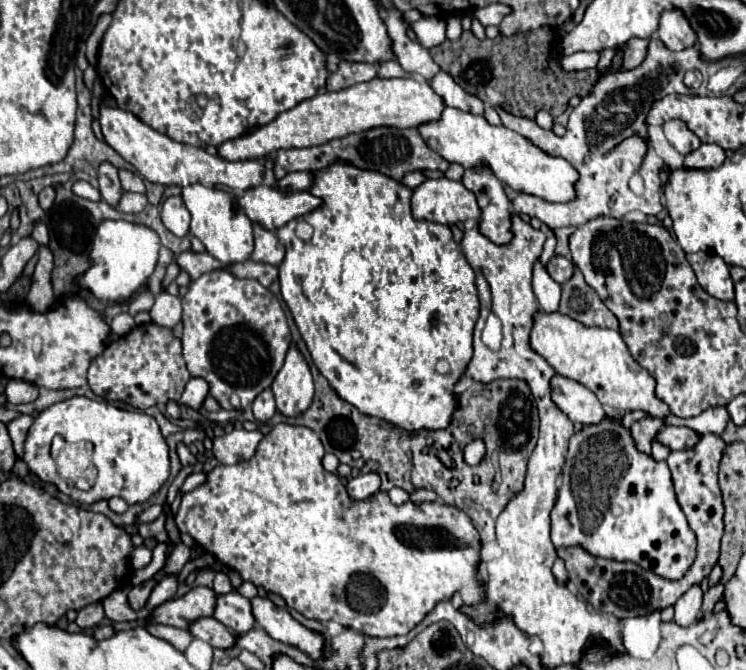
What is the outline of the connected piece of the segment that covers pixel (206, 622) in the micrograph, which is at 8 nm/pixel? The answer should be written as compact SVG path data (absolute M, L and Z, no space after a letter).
M200 618L200 620L196 620L194 624L190 624L190 632L196 638L206 640L214 648L222 648L222 650L234 648L234 644L238 640L236 634L232 634L222 622L214 620L214 618Z

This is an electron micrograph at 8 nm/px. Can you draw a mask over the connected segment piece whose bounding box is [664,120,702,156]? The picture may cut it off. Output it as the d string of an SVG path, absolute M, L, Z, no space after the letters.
M670 120L664 124L664 134L668 138L668 142L680 152L680 154L690 154L694 148L698 148L702 142L698 136L694 136L694 132L690 132L686 128L686 124L682 120Z

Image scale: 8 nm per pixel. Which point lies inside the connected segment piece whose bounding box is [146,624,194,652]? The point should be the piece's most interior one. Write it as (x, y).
(179, 638)

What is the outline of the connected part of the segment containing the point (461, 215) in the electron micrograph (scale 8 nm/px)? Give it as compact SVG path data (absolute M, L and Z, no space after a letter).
M448 178L424 180L416 186L412 192L412 210L414 218L438 224L456 224L466 218L480 218L476 196L468 192L462 182Z

